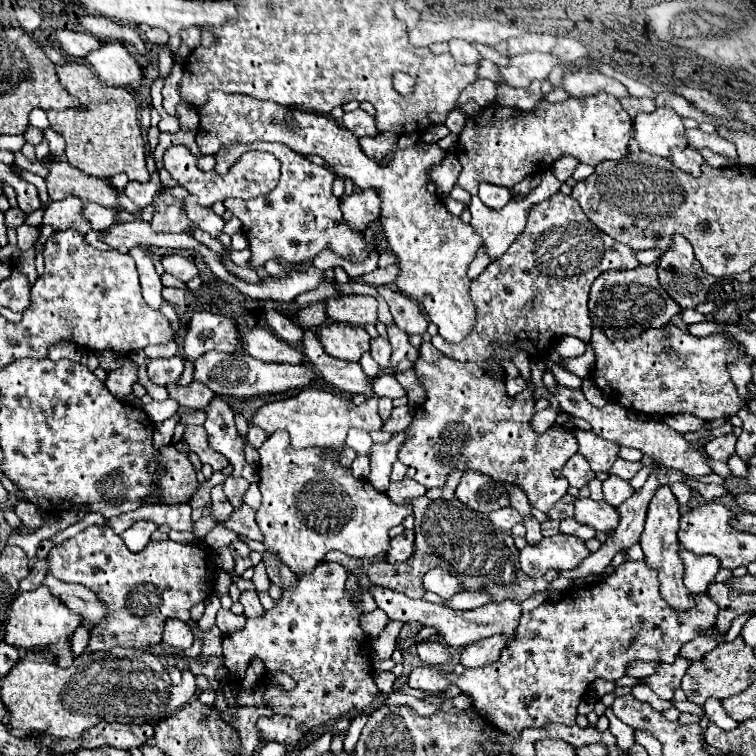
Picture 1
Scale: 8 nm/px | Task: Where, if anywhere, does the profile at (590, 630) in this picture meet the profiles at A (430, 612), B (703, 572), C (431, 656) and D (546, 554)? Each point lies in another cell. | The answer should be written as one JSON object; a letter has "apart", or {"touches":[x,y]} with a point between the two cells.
{"A":{"touches":[516,628]},"B":{"touches":[698,593]},"C":{"touches":[432,665]},"D":"apart"}

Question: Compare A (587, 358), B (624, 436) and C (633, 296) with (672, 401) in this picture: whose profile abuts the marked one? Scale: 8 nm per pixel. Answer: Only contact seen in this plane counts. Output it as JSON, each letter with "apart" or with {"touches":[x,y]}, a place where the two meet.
{"A":{"touches":[595,357]},"B":{"touches":[620,404]},"C":{"touches":[627,338]}}

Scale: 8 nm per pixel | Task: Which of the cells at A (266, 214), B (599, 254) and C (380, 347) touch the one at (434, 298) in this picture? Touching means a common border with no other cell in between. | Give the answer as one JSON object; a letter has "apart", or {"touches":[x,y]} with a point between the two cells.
{"A":{"touches":[265,141]},"B":{"touches":[475,322]},"C":"apart"}

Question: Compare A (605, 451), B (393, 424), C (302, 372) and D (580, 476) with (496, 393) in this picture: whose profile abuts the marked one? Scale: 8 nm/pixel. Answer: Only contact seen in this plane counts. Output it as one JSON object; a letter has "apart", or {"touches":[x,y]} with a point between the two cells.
{"A":{"touches":[575,439]},"B":{"touches":[412,419]},"C":"apart","D":{"touches":[563,466]}}

